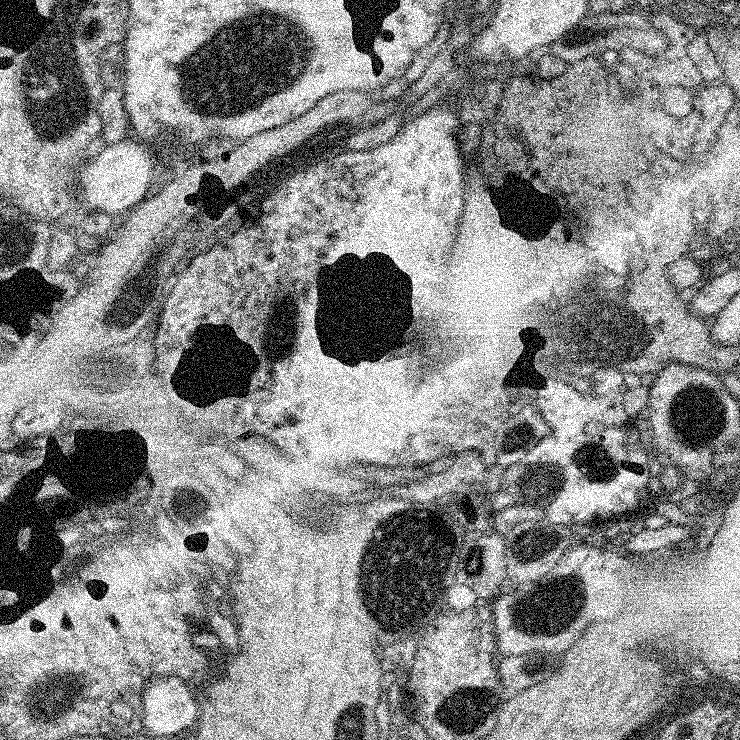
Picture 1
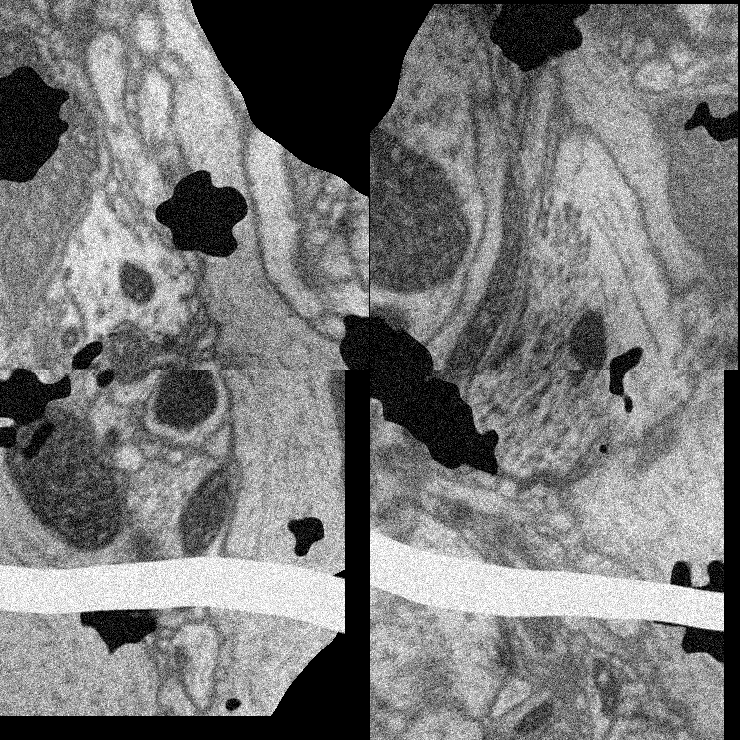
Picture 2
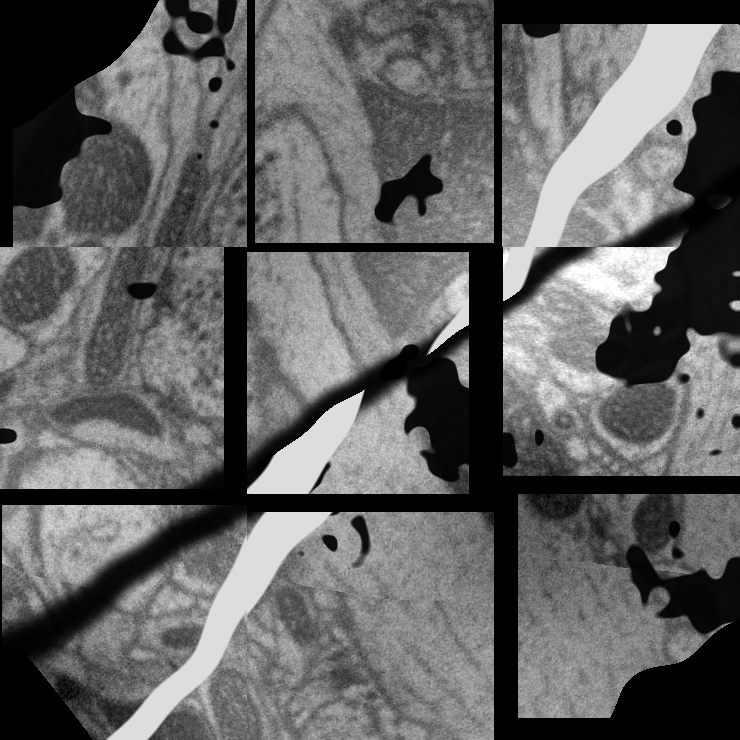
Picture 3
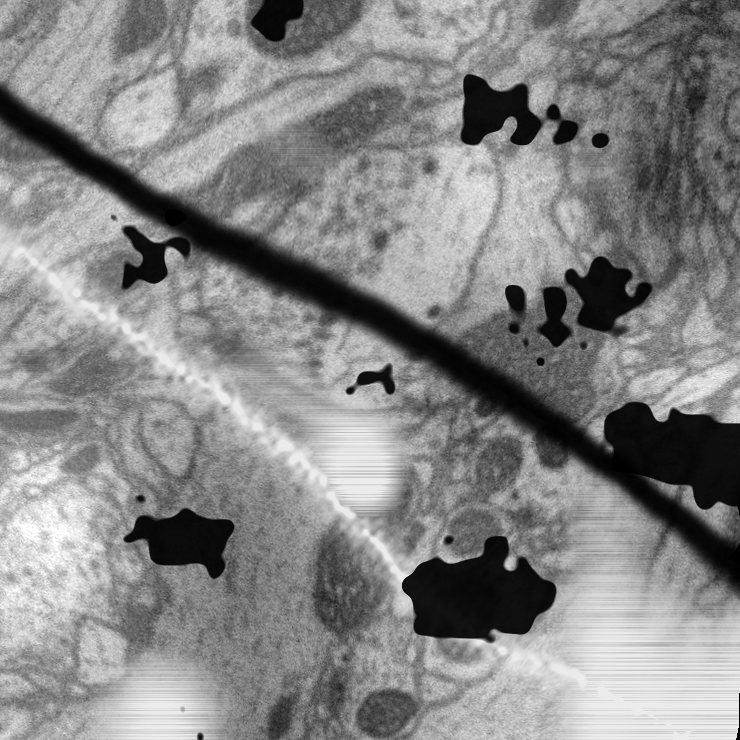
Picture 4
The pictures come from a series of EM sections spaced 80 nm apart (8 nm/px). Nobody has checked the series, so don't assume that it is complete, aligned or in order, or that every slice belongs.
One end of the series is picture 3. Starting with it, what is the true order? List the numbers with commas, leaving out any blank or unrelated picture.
3, 2, 4, 1

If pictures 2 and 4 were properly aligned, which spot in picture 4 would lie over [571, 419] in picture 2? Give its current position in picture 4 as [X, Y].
[300, 307]

